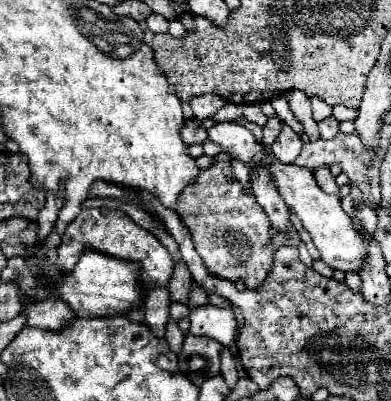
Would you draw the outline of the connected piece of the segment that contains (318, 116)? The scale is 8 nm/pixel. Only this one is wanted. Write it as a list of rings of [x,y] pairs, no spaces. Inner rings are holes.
[[[311,98],[311,106],[313,106],[313,118],[315,118],[315,122],[319,122],[319,120],[323,120],[323,118],[327,118],[329,114],[331,114],[331,106],[327,106],[321,98]]]

